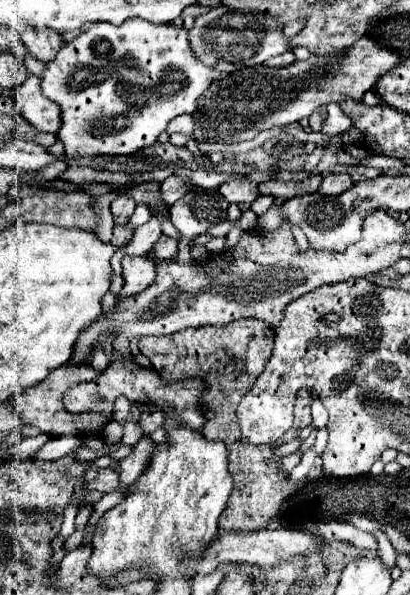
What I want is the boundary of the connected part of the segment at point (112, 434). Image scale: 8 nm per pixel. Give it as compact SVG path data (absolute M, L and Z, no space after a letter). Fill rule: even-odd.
M110 421L106 427L104 427L104 435L106 435L106 443L108 445L114 445L120 441L120 429L118 429L118 423L116 421Z

